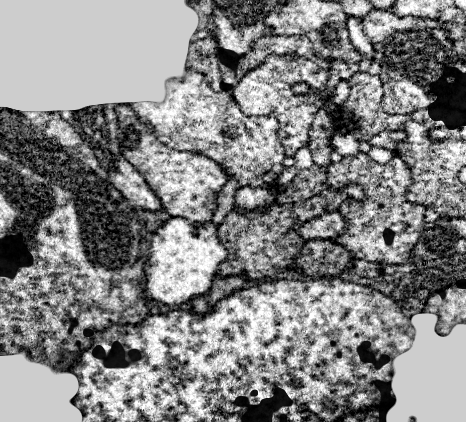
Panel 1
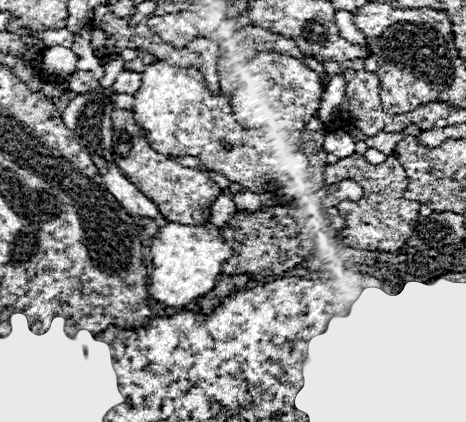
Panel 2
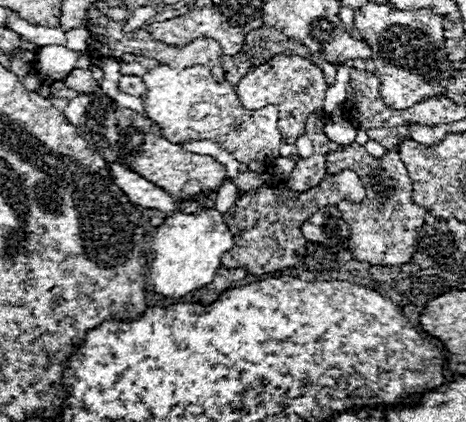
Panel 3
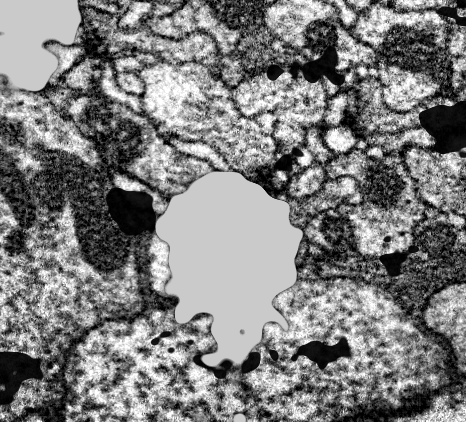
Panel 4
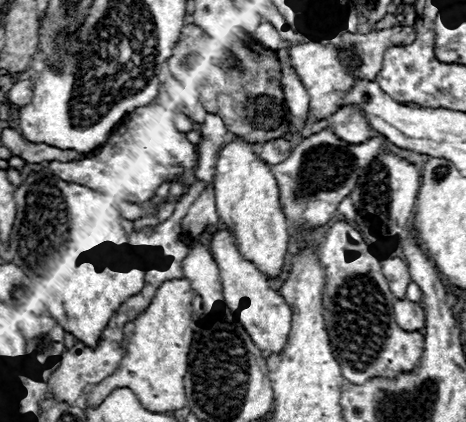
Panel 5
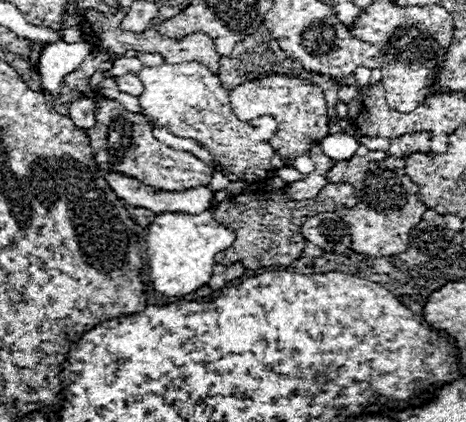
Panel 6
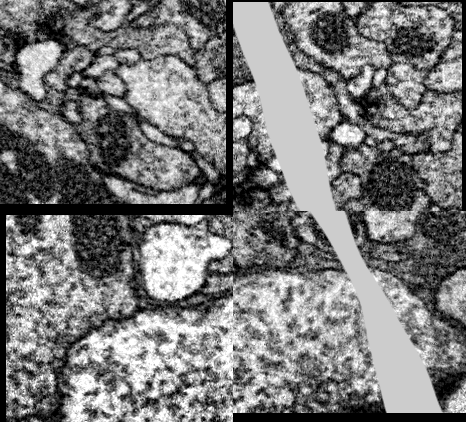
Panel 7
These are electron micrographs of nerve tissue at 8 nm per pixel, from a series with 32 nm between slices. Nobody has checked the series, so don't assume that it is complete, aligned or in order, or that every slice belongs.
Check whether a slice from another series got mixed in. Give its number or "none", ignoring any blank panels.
5

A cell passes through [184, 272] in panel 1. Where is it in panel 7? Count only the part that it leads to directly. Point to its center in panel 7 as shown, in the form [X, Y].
[174, 258]

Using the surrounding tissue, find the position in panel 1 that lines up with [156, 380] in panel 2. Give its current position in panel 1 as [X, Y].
[152, 373]

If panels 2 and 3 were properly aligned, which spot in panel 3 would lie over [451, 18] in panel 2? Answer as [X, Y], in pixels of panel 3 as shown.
[442, 23]

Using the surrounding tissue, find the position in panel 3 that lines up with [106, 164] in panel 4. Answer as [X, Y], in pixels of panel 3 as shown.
[110, 166]

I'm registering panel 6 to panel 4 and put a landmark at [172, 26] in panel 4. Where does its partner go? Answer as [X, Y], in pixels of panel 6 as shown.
[175, 29]

